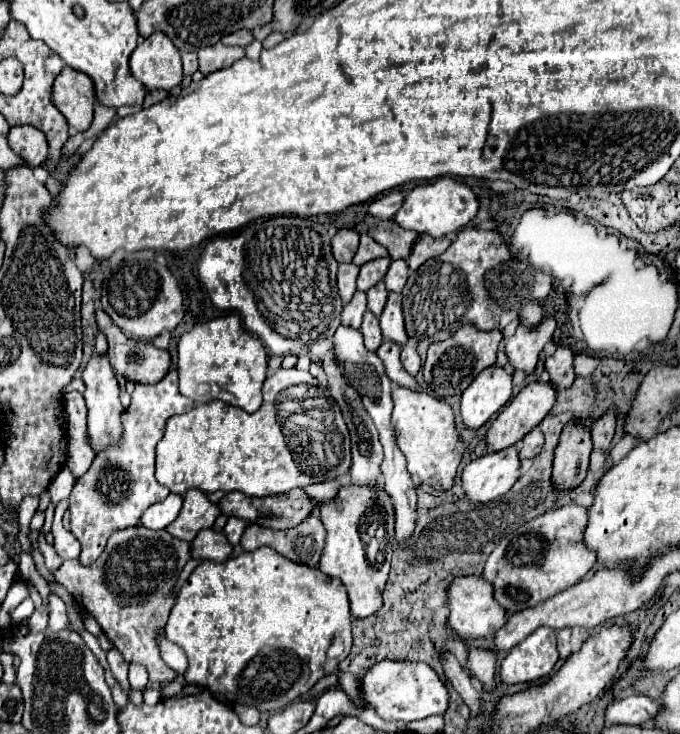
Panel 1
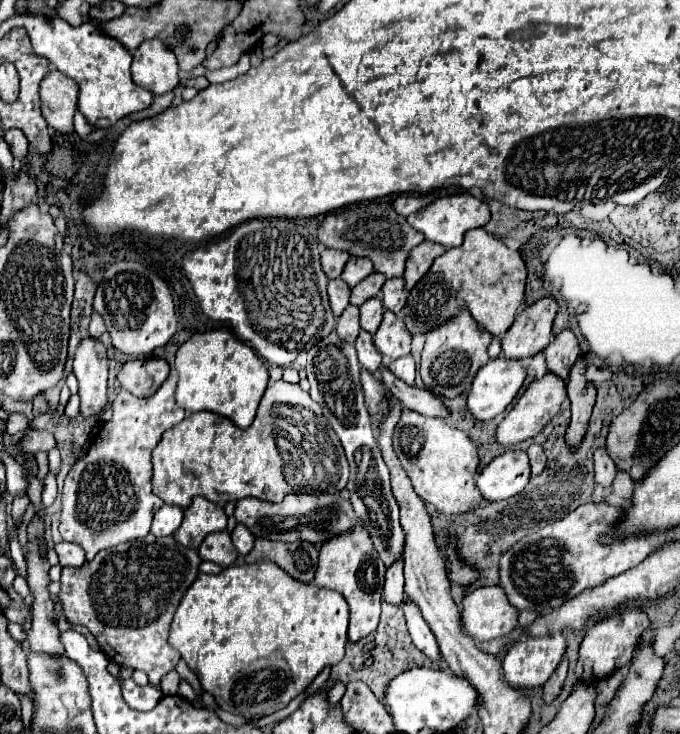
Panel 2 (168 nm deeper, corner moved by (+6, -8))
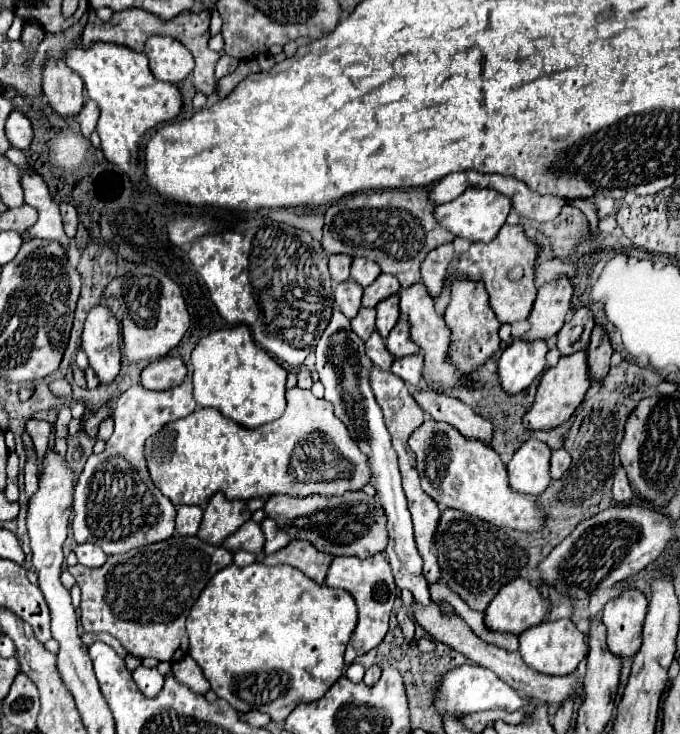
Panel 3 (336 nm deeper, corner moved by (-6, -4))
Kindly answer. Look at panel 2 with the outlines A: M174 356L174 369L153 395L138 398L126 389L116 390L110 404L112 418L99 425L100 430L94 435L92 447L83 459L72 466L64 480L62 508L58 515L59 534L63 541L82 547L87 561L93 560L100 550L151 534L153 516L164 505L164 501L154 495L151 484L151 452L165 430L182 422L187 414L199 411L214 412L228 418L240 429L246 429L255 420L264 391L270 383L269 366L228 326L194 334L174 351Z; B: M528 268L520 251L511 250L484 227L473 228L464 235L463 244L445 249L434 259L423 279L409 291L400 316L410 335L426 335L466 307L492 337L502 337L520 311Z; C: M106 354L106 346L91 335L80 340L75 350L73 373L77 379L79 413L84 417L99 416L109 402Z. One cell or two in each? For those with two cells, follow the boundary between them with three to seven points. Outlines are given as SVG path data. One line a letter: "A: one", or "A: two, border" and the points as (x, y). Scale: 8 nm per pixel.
A: two, border (173, 370), (177, 375), (174, 399), (188, 413)
B: one
C: one

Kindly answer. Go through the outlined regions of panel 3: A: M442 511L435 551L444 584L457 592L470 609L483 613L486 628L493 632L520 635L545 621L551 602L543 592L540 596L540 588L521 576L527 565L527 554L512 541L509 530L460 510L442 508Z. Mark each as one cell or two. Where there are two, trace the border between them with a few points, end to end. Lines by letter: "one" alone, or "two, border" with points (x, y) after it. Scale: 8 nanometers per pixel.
A: two, border (521, 576), (516, 576), (506, 583), (491, 598), (483, 612)

